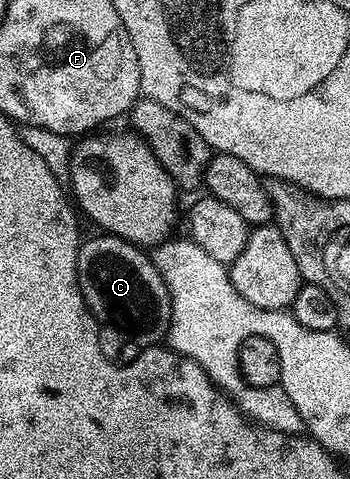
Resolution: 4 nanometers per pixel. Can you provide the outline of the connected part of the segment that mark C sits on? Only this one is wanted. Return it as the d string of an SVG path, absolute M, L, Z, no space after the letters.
M96 233L93 239L81 242L76 272L82 297L93 315L105 315L114 326L121 327L134 342L140 343L141 348L155 347L167 340L172 316L170 293L145 248L116 235Z

